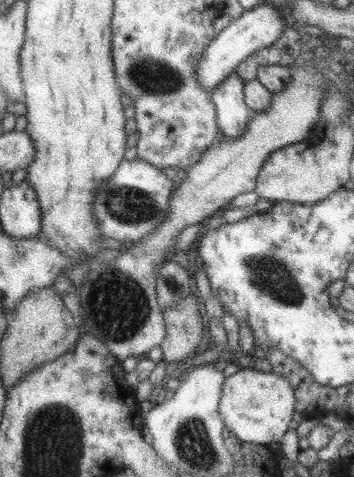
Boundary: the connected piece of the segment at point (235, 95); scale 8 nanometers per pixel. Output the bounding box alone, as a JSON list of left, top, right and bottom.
[212,72,252,141]

